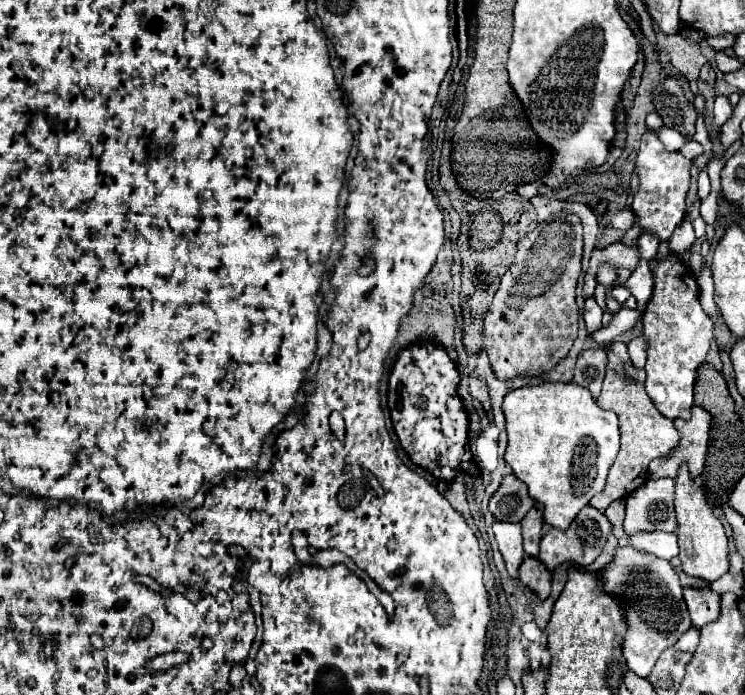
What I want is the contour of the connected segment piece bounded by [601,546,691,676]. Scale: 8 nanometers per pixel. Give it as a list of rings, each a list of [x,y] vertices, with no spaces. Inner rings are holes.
[[[619,546],[613,562],[601,570],[601,578],[603,590],[621,596],[627,604],[625,616],[629,630],[623,640],[623,656],[627,660],[627,666],[631,672],[647,676],[655,666],[657,658],[669,646],[673,646],[679,636],[691,626],[679,576],[667,560],[633,550],[631,546]]]

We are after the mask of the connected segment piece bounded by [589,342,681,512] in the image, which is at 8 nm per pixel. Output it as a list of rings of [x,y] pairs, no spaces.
[[[615,342],[607,348],[609,364],[607,364],[607,376],[603,382],[601,396],[597,398],[597,404],[603,410],[613,410],[619,416],[619,428],[621,428],[621,450],[617,454],[617,460],[613,462],[609,476],[607,476],[607,486],[603,492],[591,498],[591,506],[597,510],[605,510],[613,500],[617,498],[627,498],[637,486],[645,484],[647,480],[647,466],[651,460],[669,454],[673,446],[681,440],[679,430],[673,426],[669,418],[657,412],[653,402],[647,398],[645,392],[645,370],[637,370],[627,354],[627,344]]]

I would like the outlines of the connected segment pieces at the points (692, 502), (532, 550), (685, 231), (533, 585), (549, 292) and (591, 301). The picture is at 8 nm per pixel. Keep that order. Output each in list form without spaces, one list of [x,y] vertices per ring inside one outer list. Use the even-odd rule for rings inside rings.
[[[681,466],[675,478],[675,512],[679,524],[677,538],[679,538],[679,558],[683,572],[689,576],[703,578],[707,582],[719,580],[729,570],[725,528],[719,516],[715,516],[715,506],[709,502],[707,490],[691,478],[687,466]]]
[[[539,502],[525,514],[525,518],[521,520],[521,526],[523,526],[525,552],[529,556],[537,556],[539,554],[539,540],[543,534],[543,510],[541,510]]]
[[[685,218],[685,222],[681,222],[681,226],[677,226],[677,230],[673,232],[673,236],[669,238],[669,250],[675,254],[683,254],[685,250],[689,250],[695,242],[695,232],[693,232],[693,224]]]
[[[525,558],[519,566],[519,580],[531,588],[541,600],[551,592],[551,572],[539,558]]]
[[[561,210],[561,216],[551,216],[547,222],[541,222],[531,234],[519,242],[517,258],[511,268],[501,278],[501,286],[491,302],[491,308],[485,316],[485,352],[489,354],[493,372],[497,378],[515,378],[519,374],[539,376],[549,372],[565,354],[577,338],[577,320],[579,310],[575,302],[577,278],[581,274],[581,256],[583,256],[583,226],[581,220],[569,212]]]
[[[589,296],[585,300],[585,322],[587,322],[587,332],[589,334],[601,328],[601,316],[603,316],[603,310],[597,306],[595,296]]]

